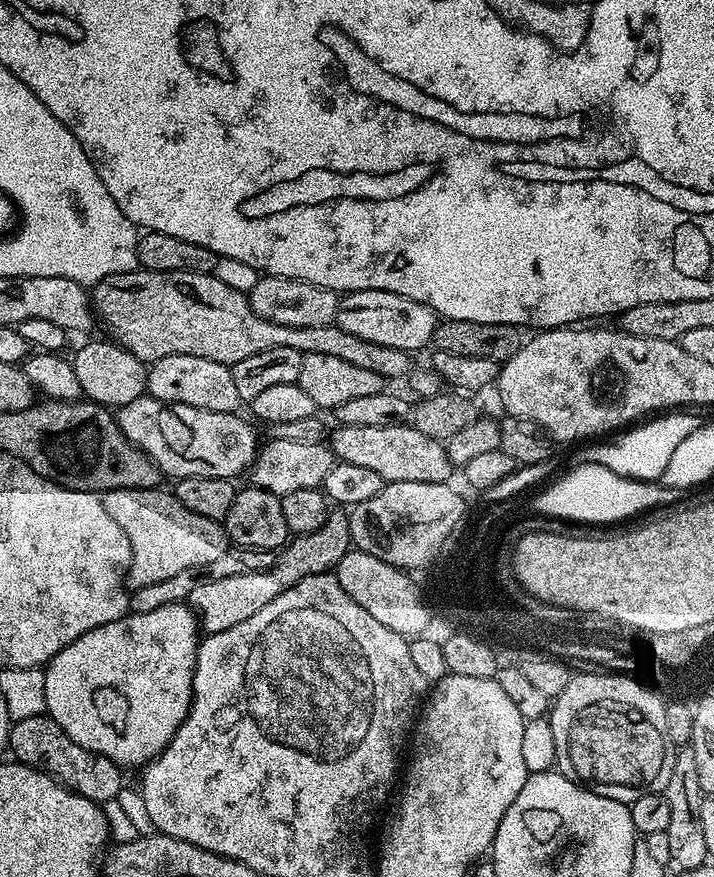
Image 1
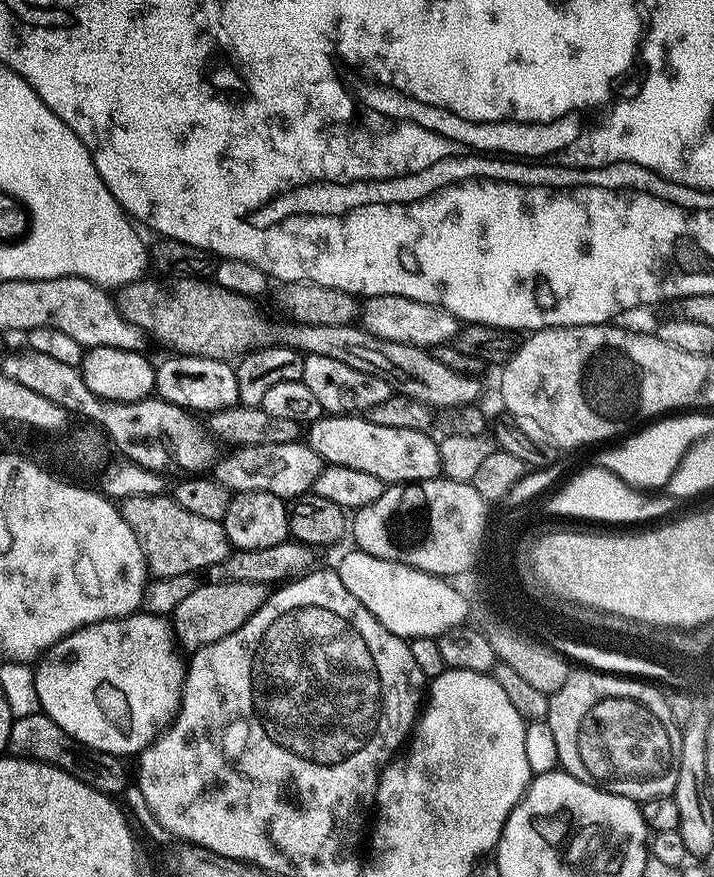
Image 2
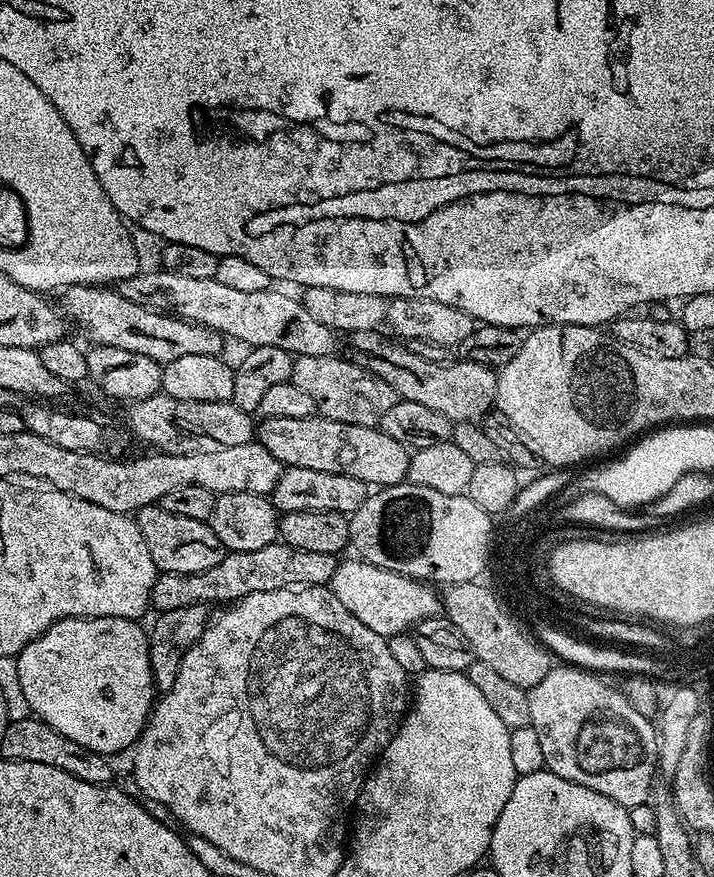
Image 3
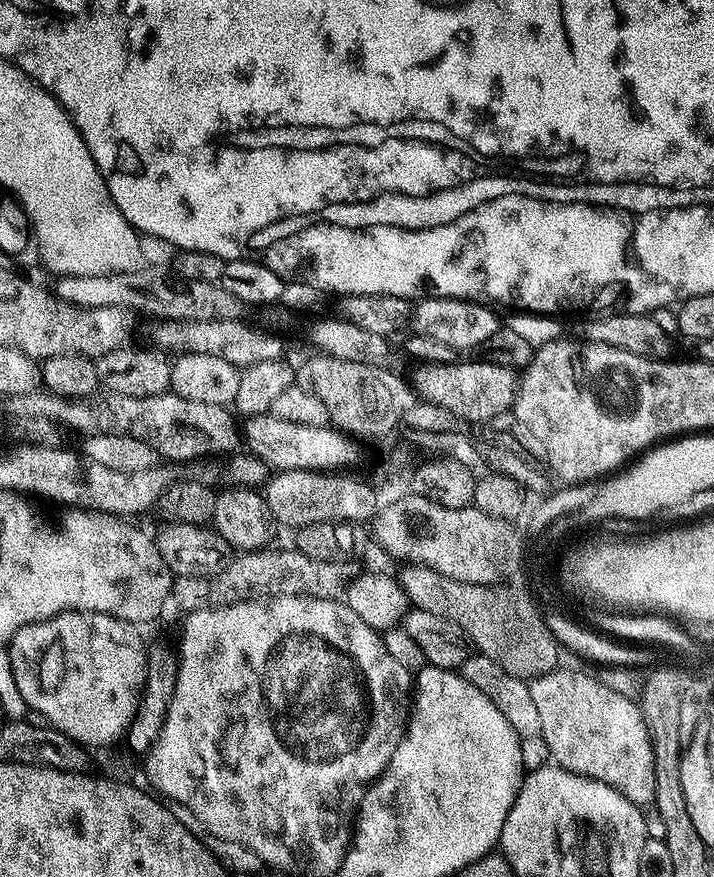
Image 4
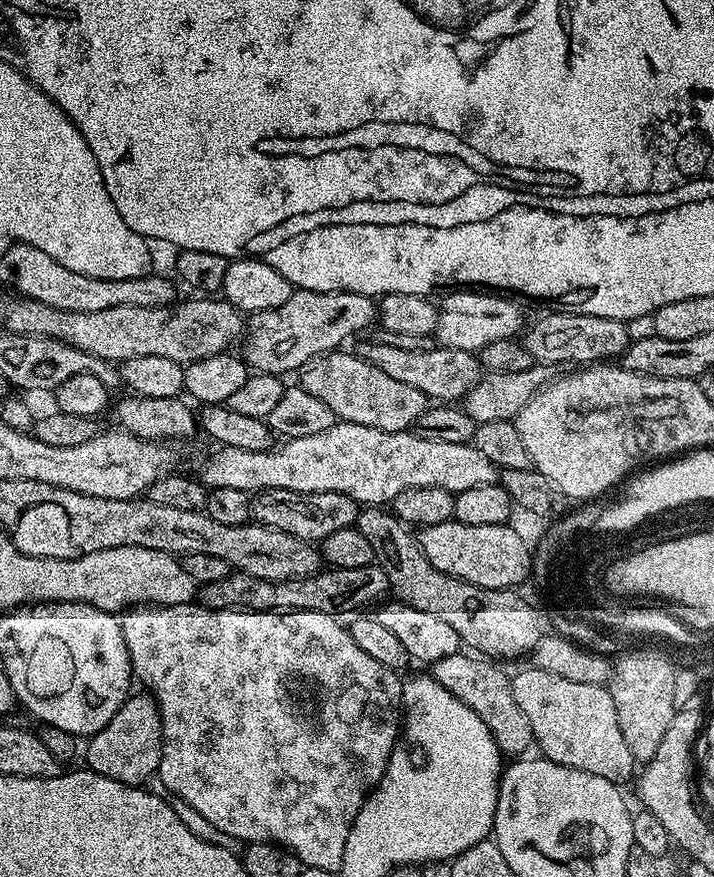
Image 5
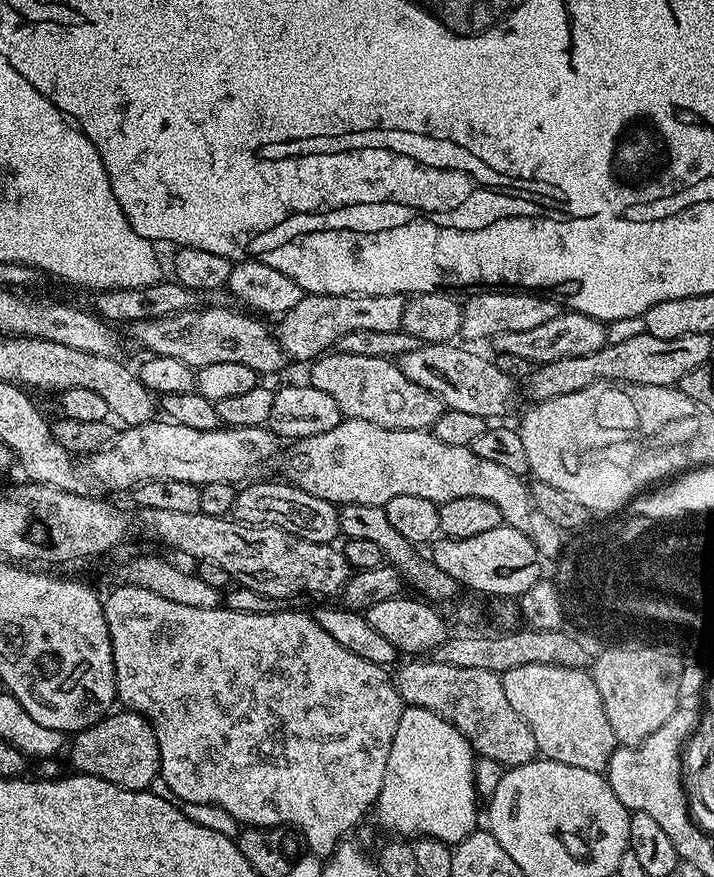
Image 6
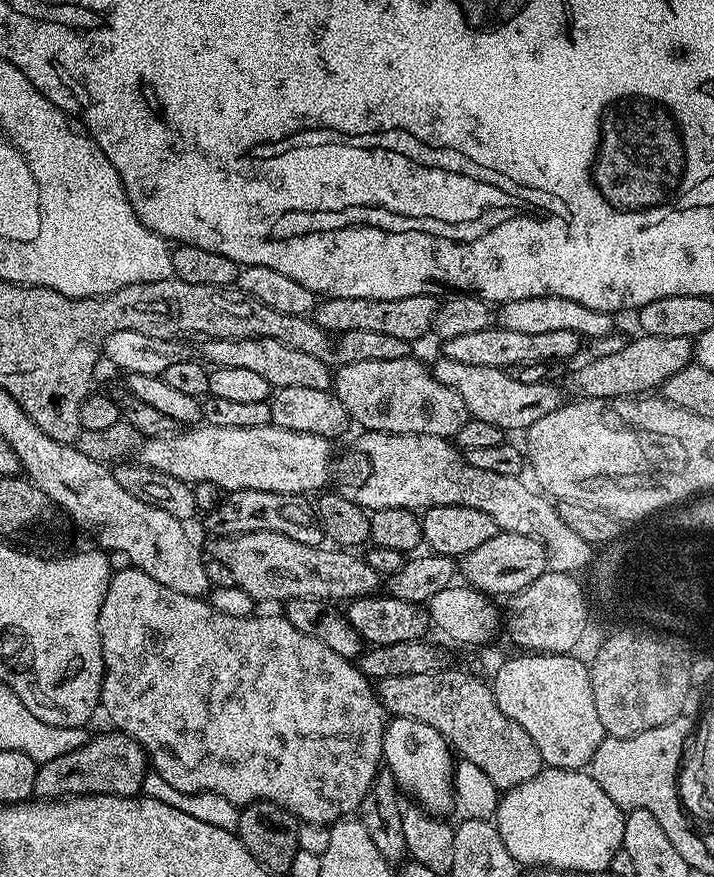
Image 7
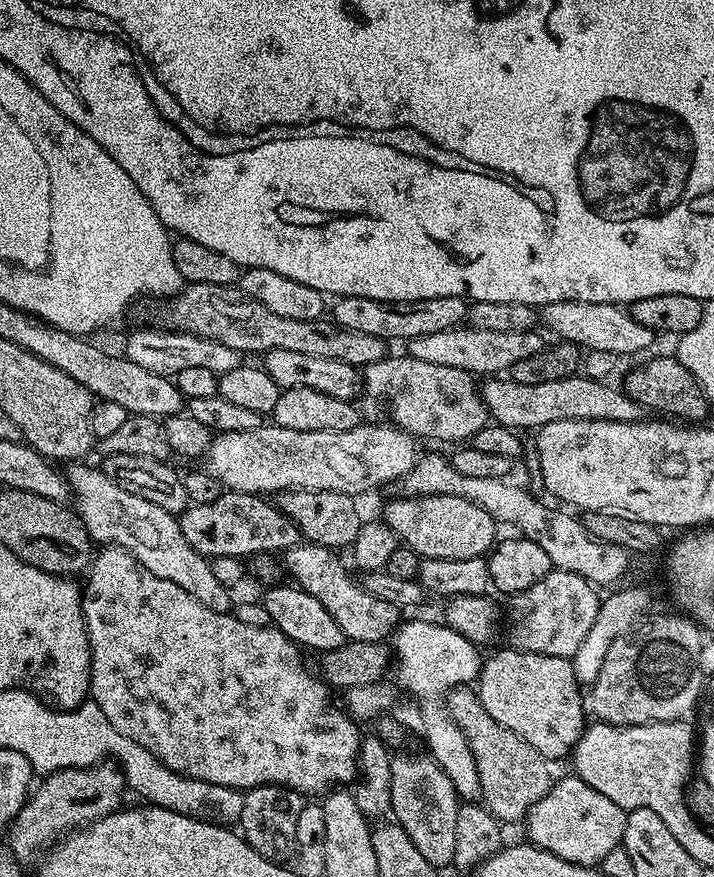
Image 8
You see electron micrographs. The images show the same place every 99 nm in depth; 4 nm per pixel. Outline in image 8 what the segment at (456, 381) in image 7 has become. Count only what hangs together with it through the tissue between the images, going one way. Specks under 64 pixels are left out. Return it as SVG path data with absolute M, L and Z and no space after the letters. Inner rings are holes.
M583 374L567 376L561 380L555 380L554 382L534 382L533 384L514 382L510 378L488 378L483 381L482 395L484 397L484 405L488 408L489 417L491 417L495 423L513 430L525 430L524 428L538 430L550 422L562 422L563 420L634 422L635 420L643 420L646 416L646 409L638 402L634 402L634 398L627 396L623 387L616 385L615 388L612 382L592 380L589 376Z

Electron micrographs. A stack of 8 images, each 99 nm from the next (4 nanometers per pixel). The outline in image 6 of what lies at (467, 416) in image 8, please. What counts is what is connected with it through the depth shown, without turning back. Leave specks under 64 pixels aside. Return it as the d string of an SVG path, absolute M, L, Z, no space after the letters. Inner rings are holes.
M332 350L311 361L310 368L310 383L330 394L349 420L365 420L383 428L428 430L446 410L438 394L418 386L418 382L410 382L395 359L362 358Z

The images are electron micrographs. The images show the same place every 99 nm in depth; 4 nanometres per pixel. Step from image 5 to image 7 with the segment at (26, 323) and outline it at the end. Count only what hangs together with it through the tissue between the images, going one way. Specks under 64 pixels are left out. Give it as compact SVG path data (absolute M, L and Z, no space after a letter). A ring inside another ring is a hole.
M208 338L203 341L203 359L209 365L225 368L226 366L242 366L246 370L266 378L266 382L273 388L286 386L306 386L310 390L329 390L334 384L334 372L329 364L313 358L303 350L294 350L274 338Z

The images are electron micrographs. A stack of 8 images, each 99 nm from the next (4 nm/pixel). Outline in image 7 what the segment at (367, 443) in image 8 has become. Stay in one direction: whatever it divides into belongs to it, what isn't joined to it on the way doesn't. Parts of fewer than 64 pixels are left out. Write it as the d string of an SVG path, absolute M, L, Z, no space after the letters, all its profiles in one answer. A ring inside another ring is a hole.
M274 423L266 426L192 426L187 430L177 430L171 436L153 436L145 439L138 449L139 463L147 468L162 470L182 482L193 485L198 482L214 482L221 490L270 490L282 494L319 493L328 480L328 463L332 460L329 437L302 434L294 430L280 428Z

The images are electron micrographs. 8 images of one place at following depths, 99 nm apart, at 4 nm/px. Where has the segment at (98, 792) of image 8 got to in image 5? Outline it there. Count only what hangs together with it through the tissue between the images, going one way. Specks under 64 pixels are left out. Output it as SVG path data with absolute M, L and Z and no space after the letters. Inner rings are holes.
M129 695L124 704L98 730L93 736L87 737L88 764L87 767L93 772L102 774L106 778L114 778L114 782L134 784L137 786L147 785L148 779L155 777L160 771L162 762L162 750L164 749L164 727L160 721L160 705L156 703L155 696Z

